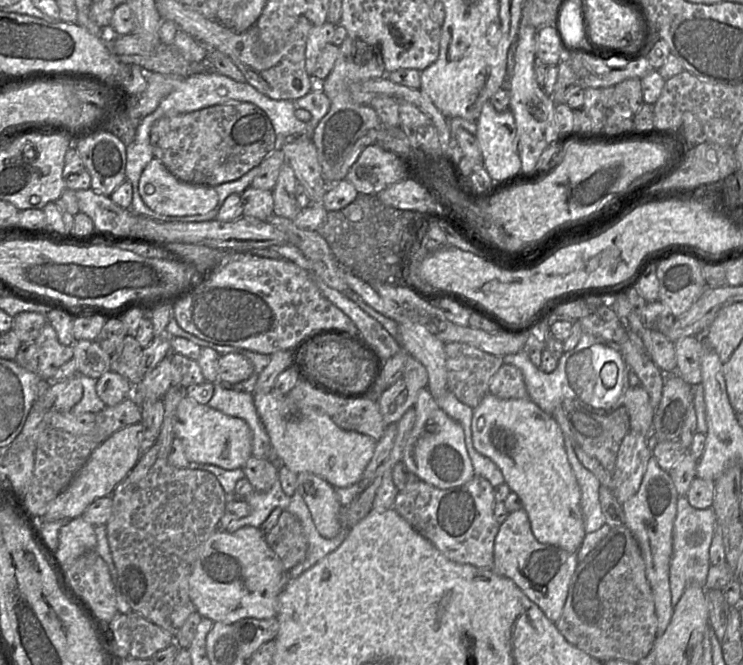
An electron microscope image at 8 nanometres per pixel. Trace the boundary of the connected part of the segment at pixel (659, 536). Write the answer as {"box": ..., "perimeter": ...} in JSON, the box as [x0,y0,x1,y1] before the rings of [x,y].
{"box":[621,456,679,637],"perimeter":[[[652,456],[646,466],[637,492],[621,504],[624,512],[624,526],[636,539],[645,563],[645,572],[654,597],[657,616],[657,637],[667,629],[673,614],[669,587],[669,566],[673,552],[673,524],[677,512],[679,494],[668,473],[658,465]]]}

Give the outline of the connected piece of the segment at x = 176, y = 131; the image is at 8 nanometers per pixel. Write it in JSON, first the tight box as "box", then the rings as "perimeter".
{"box":[150,101,278,188],"perimeter":[[[237,101],[162,117],[151,128],[150,143],[154,157],[177,179],[212,188],[241,178],[278,148],[267,115],[252,103]]]}

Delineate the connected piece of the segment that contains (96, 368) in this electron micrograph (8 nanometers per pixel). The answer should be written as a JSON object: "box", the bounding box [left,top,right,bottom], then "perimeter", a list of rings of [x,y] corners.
{"box":[72,340,110,379],"perimeter":[[[78,340],[72,345],[78,373],[98,379],[110,370],[110,355],[96,341]]]}

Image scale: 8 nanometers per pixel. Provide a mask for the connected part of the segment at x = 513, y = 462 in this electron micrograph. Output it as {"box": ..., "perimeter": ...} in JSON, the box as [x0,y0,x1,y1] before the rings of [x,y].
{"box":[473,392,586,552],"perimeter":[[[488,392],[473,409],[473,445],[498,466],[505,483],[520,498],[535,539],[577,552],[586,535],[581,491],[569,464],[558,423],[529,397],[502,399]]]}

